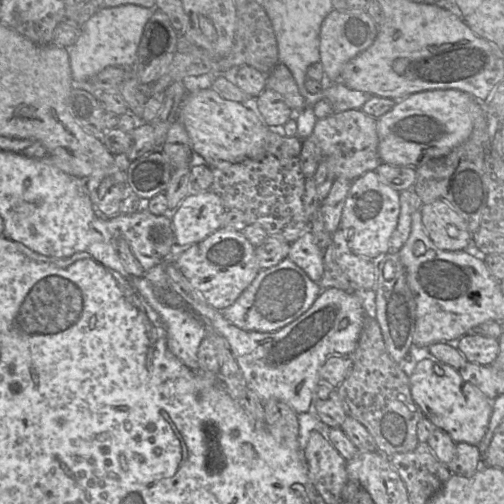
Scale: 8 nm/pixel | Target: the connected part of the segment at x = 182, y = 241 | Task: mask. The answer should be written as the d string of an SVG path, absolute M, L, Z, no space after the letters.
M191 192L171 213L176 244L191 246L223 226L226 209L218 194Z

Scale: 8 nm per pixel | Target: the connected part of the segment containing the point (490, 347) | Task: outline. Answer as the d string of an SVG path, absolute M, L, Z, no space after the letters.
M469 333L457 340L457 349L469 362L491 365L499 353L499 342L495 338Z

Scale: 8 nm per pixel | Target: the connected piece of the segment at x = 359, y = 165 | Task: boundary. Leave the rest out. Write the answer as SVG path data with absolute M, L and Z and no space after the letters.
M361 109L332 113L318 119L312 136L319 146L323 161L326 161L335 178L354 181L368 171L374 171L381 163L378 154L377 119Z

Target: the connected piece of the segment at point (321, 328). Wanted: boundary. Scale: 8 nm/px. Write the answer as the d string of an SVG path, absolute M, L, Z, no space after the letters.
M166 262L168 288L178 293L188 307L200 317L209 319L210 324L229 343L231 351L240 366L246 385L261 398L264 403L276 399L286 403L297 414L307 413L312 407L313 393L320 383L319 369L332 355L353 353L358 345L360 333L366 316L375 318L375 291L355 290L347 292L338 288L326 288L321 291L312 306L293 322L275 332L256 332L243 330L230 321L223 313L207 303L204 297L191 285L180 272L176 262Z

